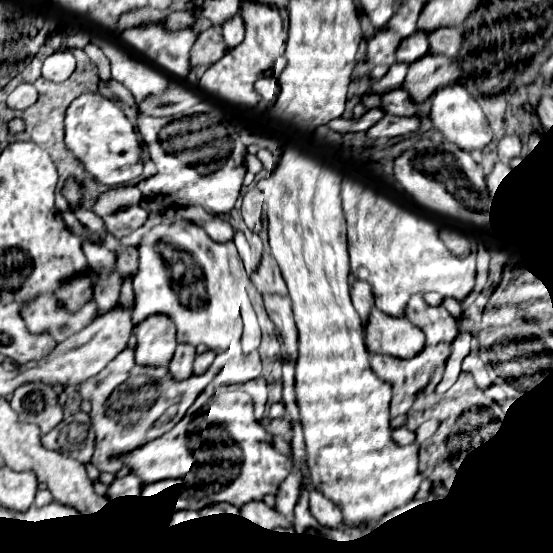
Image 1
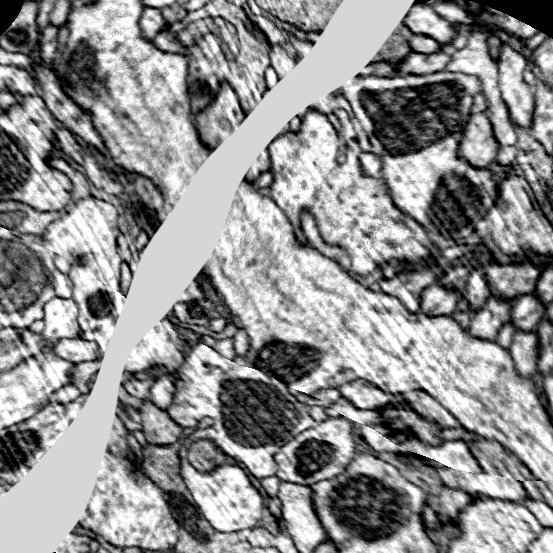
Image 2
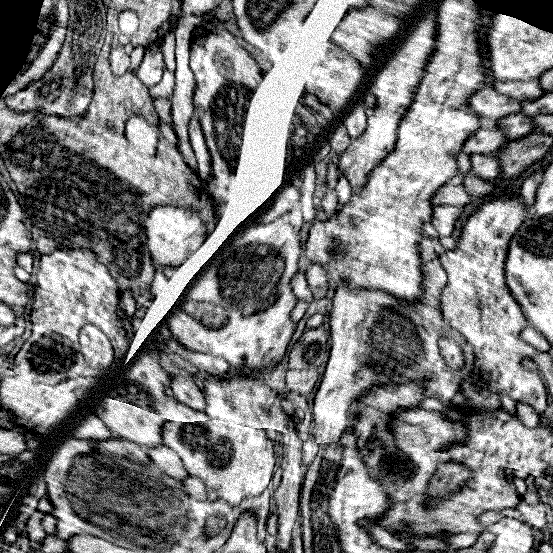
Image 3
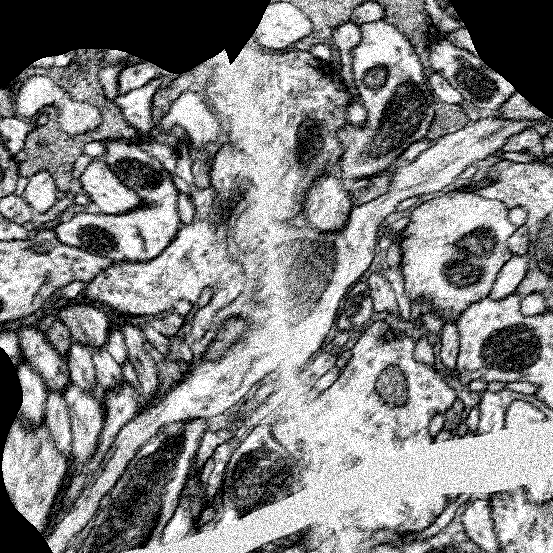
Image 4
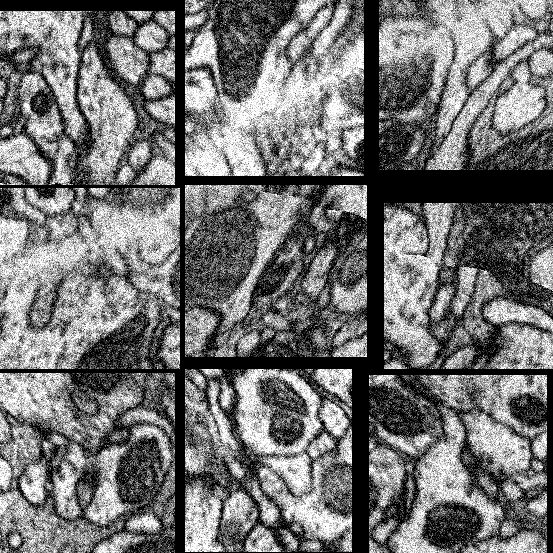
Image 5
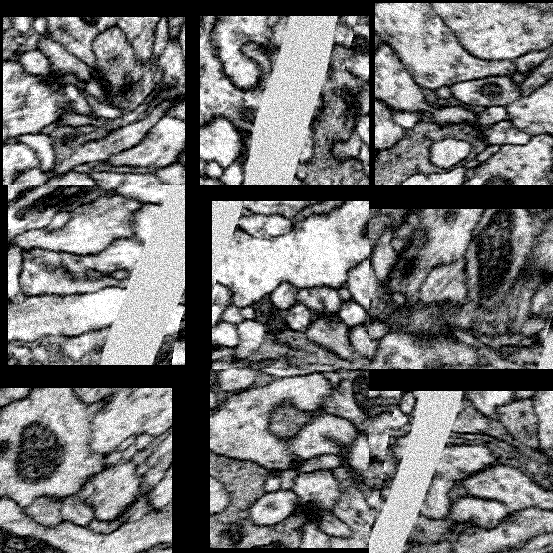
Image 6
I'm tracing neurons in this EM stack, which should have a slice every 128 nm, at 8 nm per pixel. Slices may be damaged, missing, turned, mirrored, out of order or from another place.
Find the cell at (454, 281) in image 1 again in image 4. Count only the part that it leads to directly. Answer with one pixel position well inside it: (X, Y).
(199, 256)

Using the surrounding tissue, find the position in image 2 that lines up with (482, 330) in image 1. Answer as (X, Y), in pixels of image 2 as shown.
(264, 12)

